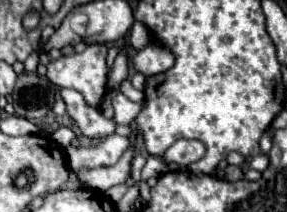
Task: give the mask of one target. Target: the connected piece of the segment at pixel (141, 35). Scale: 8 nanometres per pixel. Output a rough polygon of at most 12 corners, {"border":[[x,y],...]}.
{"border":[[135,21],[131,29],[131,45],[143,49],[149,45],[149,31]]}

